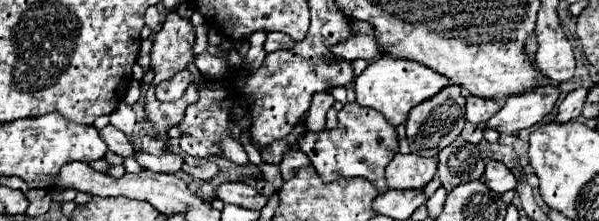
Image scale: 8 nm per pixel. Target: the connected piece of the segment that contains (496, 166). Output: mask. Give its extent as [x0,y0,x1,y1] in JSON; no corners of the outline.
[483,161,517,195]

